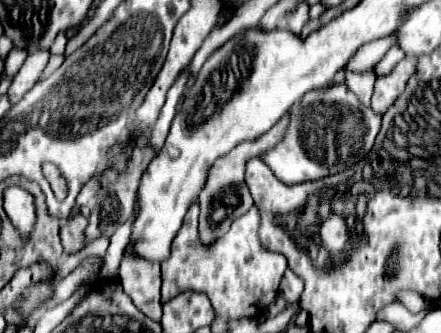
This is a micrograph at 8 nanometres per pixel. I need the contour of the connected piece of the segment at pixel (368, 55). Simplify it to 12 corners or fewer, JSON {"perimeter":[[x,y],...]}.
{"perimeter":[[394,34],[366,44],[346,70],[372,68],[394,44]]}

